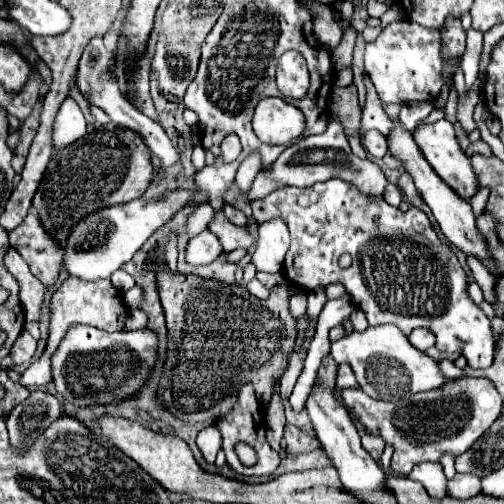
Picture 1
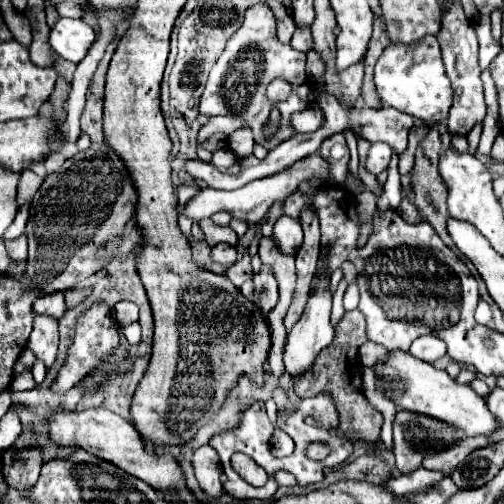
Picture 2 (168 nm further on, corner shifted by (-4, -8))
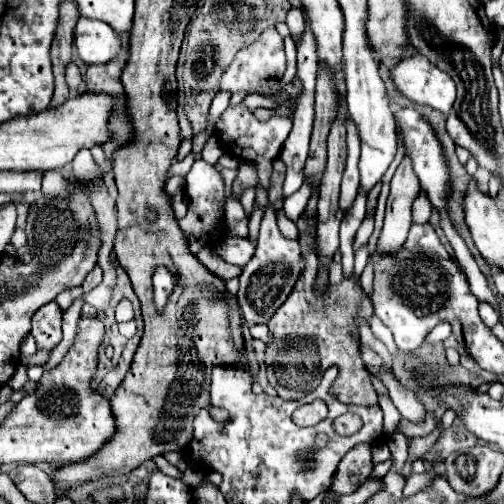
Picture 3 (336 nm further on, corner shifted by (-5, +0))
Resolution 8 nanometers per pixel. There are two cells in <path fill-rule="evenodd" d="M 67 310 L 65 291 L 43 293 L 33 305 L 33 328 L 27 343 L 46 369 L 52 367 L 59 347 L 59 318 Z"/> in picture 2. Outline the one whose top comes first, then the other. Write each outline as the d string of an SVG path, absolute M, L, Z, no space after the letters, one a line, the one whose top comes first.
M65 291L43 293L43 296L34 301L33 309L36 309L38 313L45 313L59 319L67 310Z
M33 309L33 328L27 343L35 358L41 360L46 369L52 367L59 347L59 319Z

